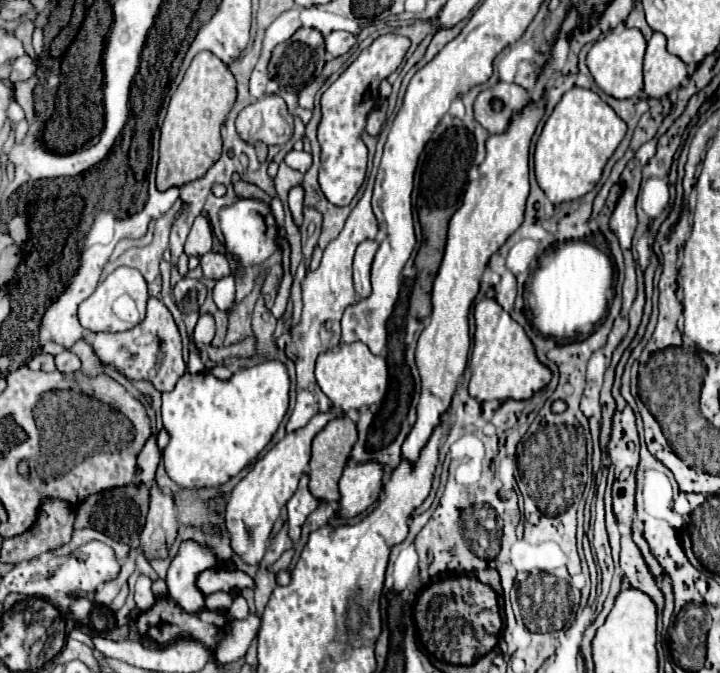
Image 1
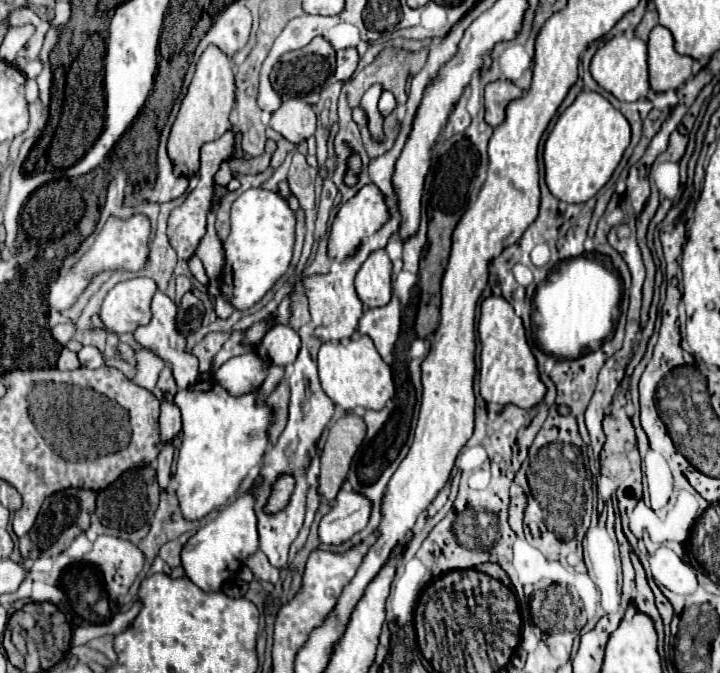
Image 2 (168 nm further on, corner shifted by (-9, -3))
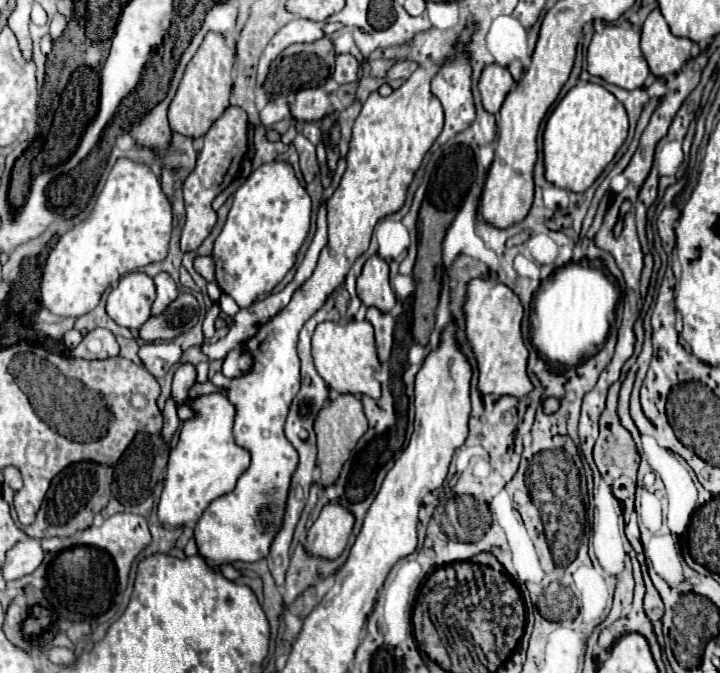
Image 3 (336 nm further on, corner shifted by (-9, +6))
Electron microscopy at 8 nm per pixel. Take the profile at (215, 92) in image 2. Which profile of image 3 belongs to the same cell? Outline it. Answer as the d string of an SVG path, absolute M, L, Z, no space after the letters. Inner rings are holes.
M207 33L205 41L201 43L195 57L189 61L185 75L181 79L181 85L177 89L177 95L169 107L169 125L173 133L199 139L203 137L209 127L225 113L229 107L229 95L231 95L231 65L233 65L233 49L225 45L223 35Z

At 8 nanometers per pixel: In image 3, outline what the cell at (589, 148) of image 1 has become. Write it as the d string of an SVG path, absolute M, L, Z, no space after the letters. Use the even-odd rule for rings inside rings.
M577 83L553 109L543 131L545 179L561 189L583 193L613 161L627 139L627 115L622 103L601 85Z

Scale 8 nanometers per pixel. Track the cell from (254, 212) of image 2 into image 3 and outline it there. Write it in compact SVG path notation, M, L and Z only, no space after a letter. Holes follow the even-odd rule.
M265 163L255 169L235 191L227 223L213 247L215 281L239 307L249 307L259 295L267 295L293 267L297 251L307 237L311 199L299 185L291 165Z

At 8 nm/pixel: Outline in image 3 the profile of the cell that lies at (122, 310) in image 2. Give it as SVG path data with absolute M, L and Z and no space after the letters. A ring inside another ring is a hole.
M135 271L119 279L107 297L107 315L121 327L141 327L151 317L155 283L149 275Z

